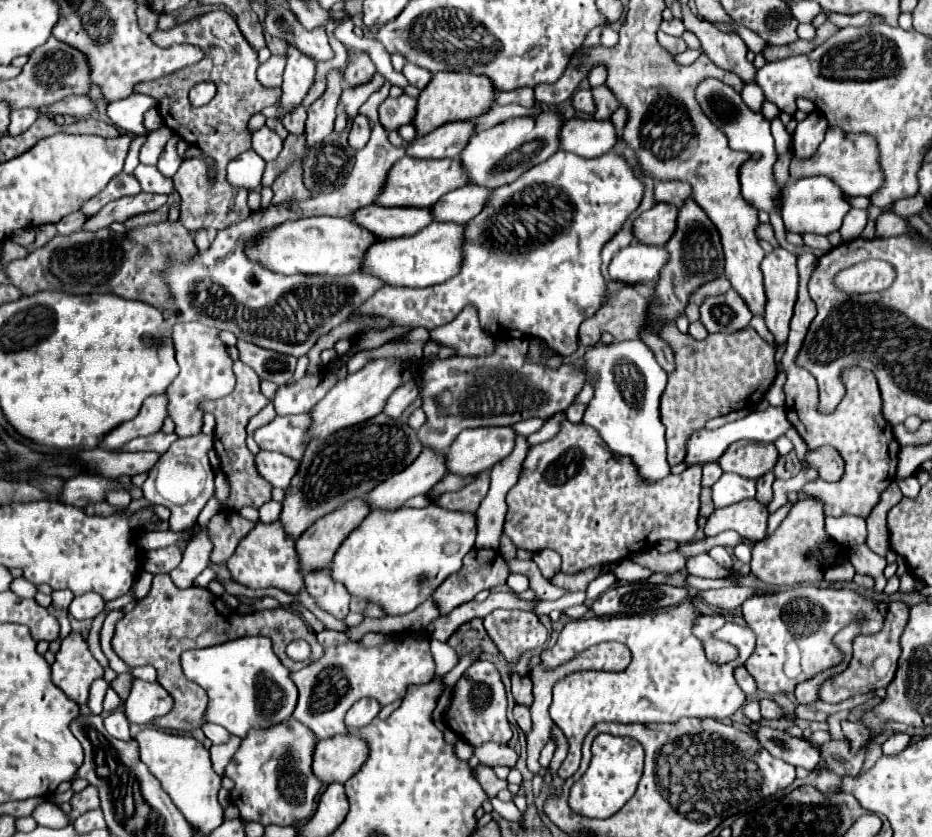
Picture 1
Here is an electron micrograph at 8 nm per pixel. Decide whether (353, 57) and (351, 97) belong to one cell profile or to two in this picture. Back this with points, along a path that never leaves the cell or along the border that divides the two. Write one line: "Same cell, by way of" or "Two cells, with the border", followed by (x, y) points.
Two cells, with the border (344, 86), (355, 88), (356, 86), (367, 84), (369, 81), (373, 80), (373, 77), (377, 73)

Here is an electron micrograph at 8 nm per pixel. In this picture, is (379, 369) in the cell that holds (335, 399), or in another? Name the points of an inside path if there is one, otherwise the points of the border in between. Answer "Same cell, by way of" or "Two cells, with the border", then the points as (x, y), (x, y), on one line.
Same cell, by way of (357, 392)

